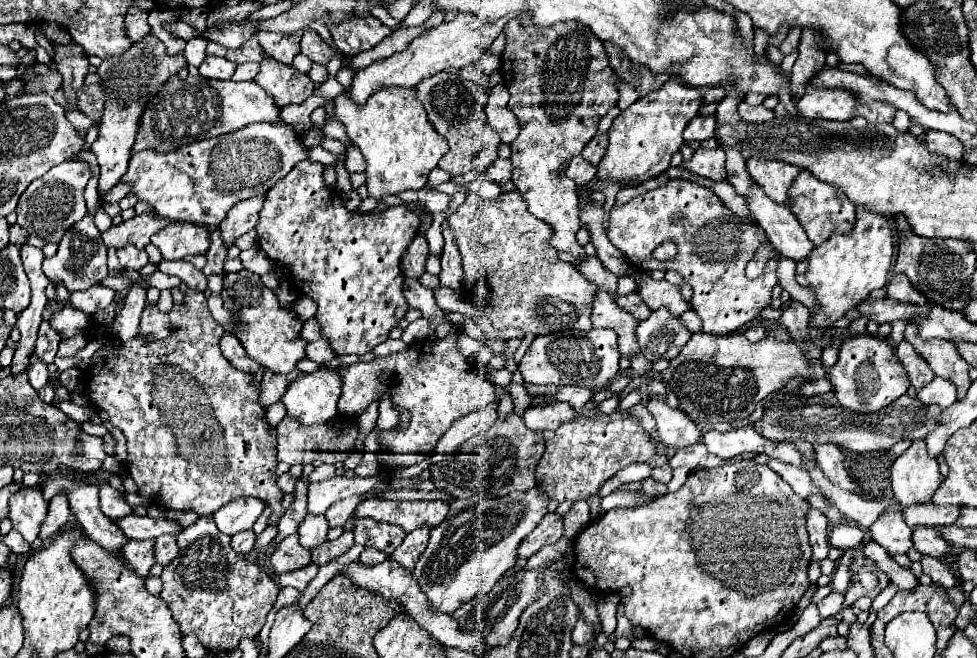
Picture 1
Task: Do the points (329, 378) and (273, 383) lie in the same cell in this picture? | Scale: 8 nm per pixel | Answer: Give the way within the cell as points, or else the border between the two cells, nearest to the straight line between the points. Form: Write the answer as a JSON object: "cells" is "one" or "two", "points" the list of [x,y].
{"cells":"two","points":[[281,401],[290,383],[295,381],[297,376],[302,375]]}

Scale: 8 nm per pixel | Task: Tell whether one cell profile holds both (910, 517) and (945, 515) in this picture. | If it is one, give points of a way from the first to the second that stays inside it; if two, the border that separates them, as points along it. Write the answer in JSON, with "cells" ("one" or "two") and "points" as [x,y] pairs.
{"cells":"one","points":[[927,515]]}

